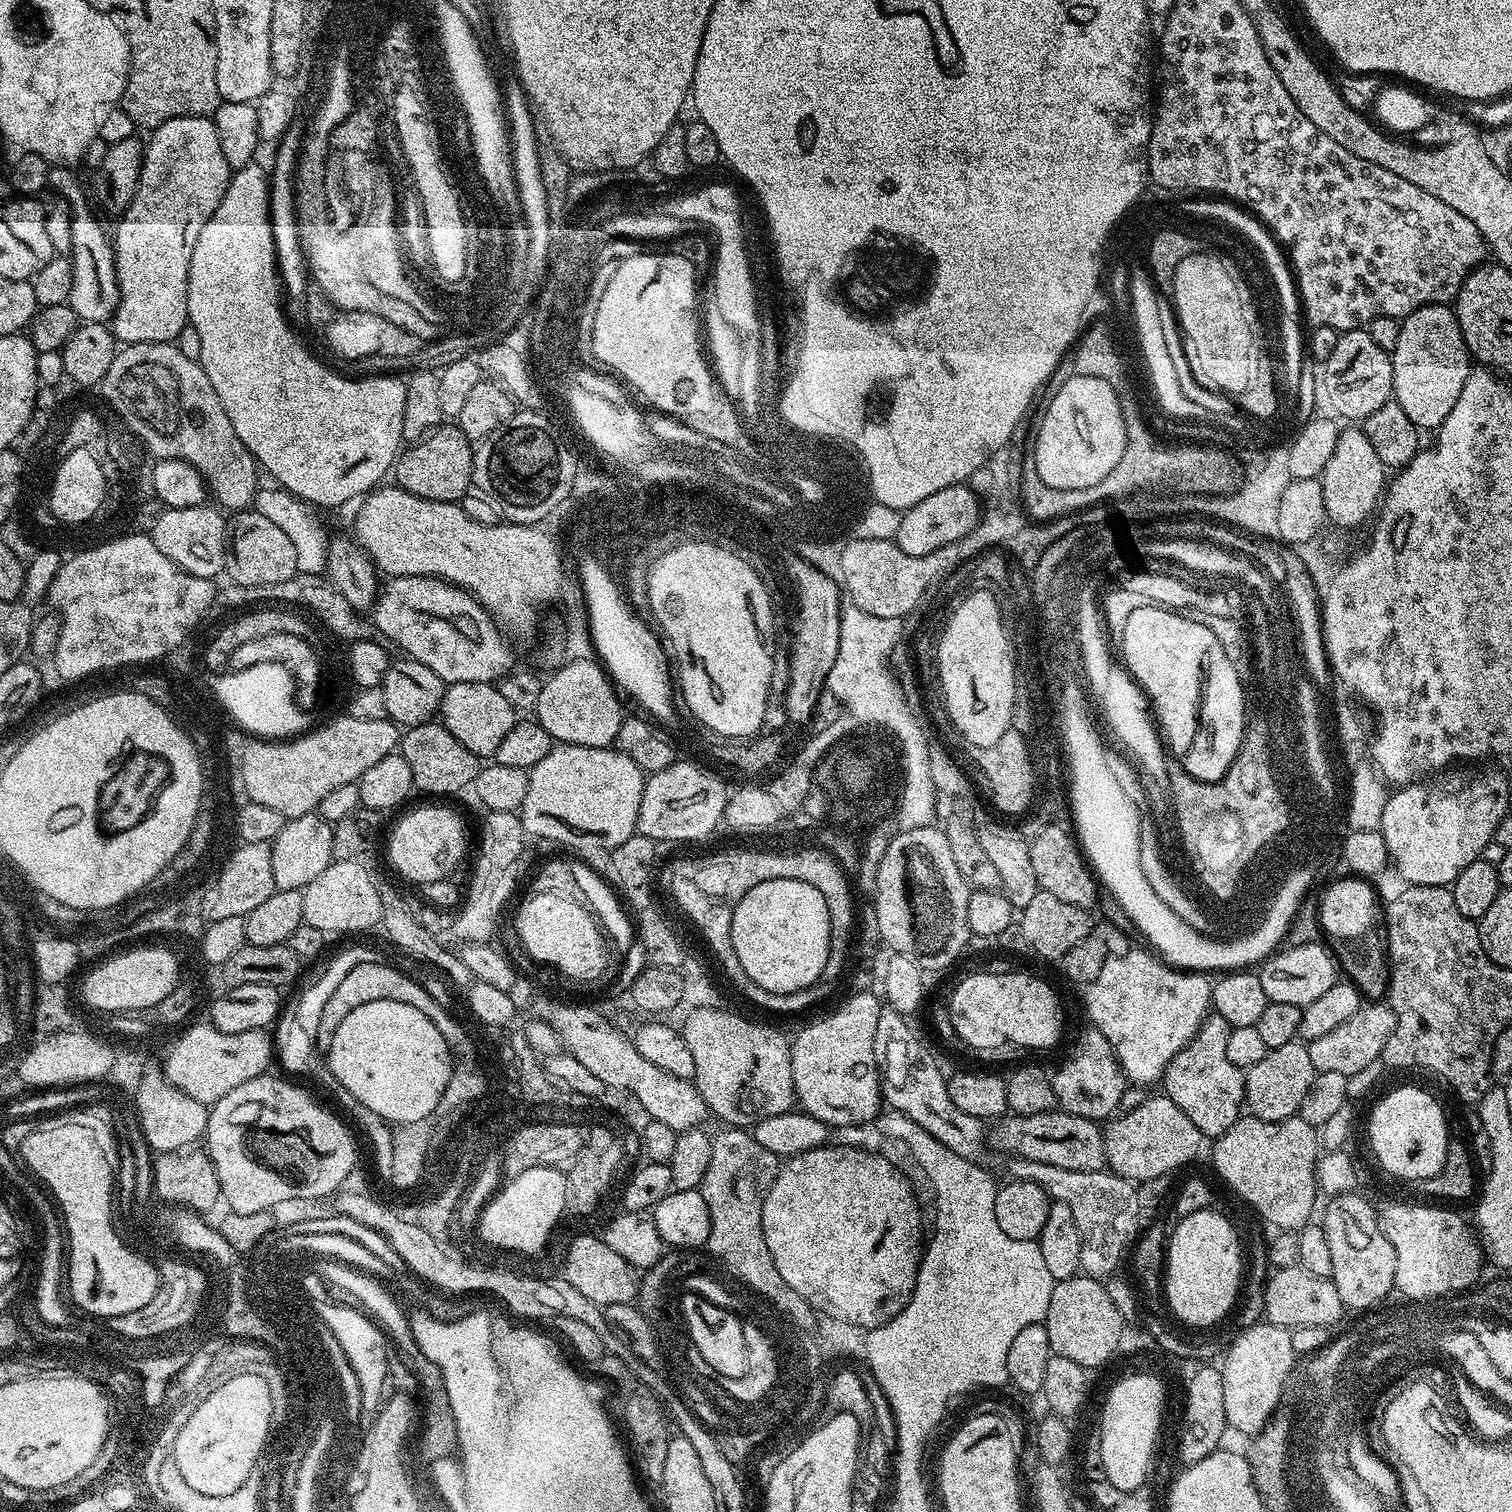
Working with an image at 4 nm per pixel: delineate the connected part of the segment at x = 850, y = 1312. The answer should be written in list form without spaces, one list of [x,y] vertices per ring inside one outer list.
[[[829,1142],[823,1148],[806,1150],[797,1156],[787,1157],[780,1171],[777,1172],[774,1182],[768,1187],[768,1193],[768,1205],[764,1211],[768,1244],[772,1247],[776,1264],[779,1264],[780,1272],[783,1272],[785,1280],[793,1284],[796,1291],[803,1293],[808,1300],[811,1300],[810,1306],[818,1310],[824,1309],[824,1312],[832,1313],[832,1317],[839,1317],[841,1321],[853,1323],[854,1326],[867,1330],[890,1322],[890,1318],[897,1316],[906,1306],[906,1302],[910,1302],[920,1269],[922,1241],[925,1239],[924,1224],[920,1221],[920,1204],[916,1201],[907,1178],[886,1157],[879,1156],[876,1152],[867,1152],[864,1148],[856,1149],[848,1144]]]

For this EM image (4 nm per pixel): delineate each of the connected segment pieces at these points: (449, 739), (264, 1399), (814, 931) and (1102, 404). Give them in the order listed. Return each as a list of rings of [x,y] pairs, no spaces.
[[[439,722],[409,727],[400,737],[398,754],[402,758],[406,758],[406,762],[410,766],[413,789],[417,793],[429,792],[432,796],[452,796],[455,792],[462,791],[467,784],[468,787],[475,785],[476,776],[482,767],[481,757],[466,750],[466,746],[462,746],[462,742],[458,742],[458,738],[454,738],[454,734],[450,734],[450,730],[446,730],[444,725]]]
[[[248,1373],[239,1379],[227,1382],[217,1388],[210,1398],[201,1402],[181,1428],[176,1440],[175,1458],[182,1478],[204,1495],[234,1495],[245,1487],[247,1476],[269,1443],[271,1422],[270,1386],[265,1384],[265,1377],[258,1373]]]
[[[797,880],[762,882],[762,886],[754,886],[754,890],[747,892],[736,904],[730,926],[734,954],[738,954],[742,970],[746,970],[746,974],[750,974],[752,981],[758,982],[762,990],[770,990],[774,994],[794,994],[815,984],[824,975],[831,937],[830,910],[826,906],[826,898],[822,898],[812,884]]]
[[[1072,376],[1070,382],[1054,394],[1046,414],[1041,416],[1035,429],[1036,449],[1030,456],[1031,463],[1036,466],[1036,473],[1042,484],[1058,490],[1082,490],[1086,486],[1094,486],[1118,466],[1118,458],[1122,458],[1122,450],[1126,450],[1126,426],[1122,418],[1120,403],[1116,391],[1110,382],[1102,382],[1102,378],[1089,376]]]

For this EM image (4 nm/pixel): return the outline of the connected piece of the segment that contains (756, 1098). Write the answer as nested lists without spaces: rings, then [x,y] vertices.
[[[727,1007],[692,1008],[682,1023],[686,1046],[694,1058],[692,1080],[702,1094],[709,1113],[717,1116],[724,1126],[751,1129],[759,1120],[774,1118],[774,1114],[791,1112],[794,1108],[796,1091],[792,1077],[792,1045],[789,1037],[780,1032],[779,1027],[755,1024],[736,1012],[727,1012]]]

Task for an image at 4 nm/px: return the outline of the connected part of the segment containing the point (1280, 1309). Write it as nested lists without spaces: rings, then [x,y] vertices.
[[[1302,1267],[1277,1268],[1271,1273],[1268,1285],[1264,1288],[1264,1316],[1263,1319],[1269,1324],[1277,1324],[1289,1330],[1301,1328],[1302,1326],[1326,1326],[1332,1328],[1336,1323],[1343,1321],[1346,1316],[1346,1309],[1342,1298],[1338,1294],[1338,1286],[1326,1276],[1310,1274],[1310,1270]]]

